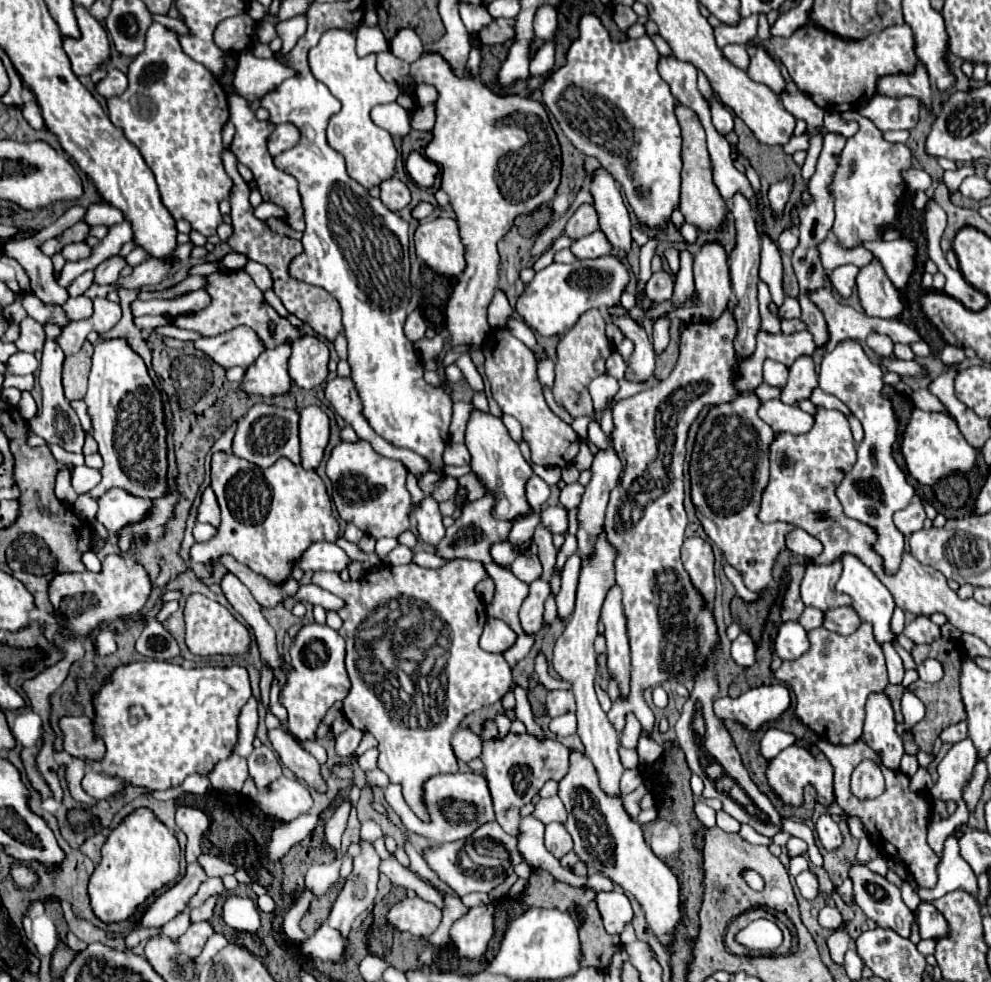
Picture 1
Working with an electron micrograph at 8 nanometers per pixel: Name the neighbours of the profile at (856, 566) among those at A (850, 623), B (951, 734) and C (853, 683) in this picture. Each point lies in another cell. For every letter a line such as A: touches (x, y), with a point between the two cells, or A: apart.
A: touches (857, 613)
B: apart
C: touches (873, 633)

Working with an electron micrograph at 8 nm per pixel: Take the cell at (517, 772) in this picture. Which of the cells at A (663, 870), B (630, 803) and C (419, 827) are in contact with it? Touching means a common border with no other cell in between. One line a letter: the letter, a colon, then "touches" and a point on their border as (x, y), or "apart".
A: touches (568, 765)
B: apart
C: touches (490, 796)

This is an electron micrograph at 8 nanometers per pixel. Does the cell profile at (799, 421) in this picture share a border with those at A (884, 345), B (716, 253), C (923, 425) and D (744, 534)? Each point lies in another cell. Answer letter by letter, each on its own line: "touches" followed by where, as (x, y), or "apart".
A: apart
B: apart
C: apart
D: touches (763, 419)

